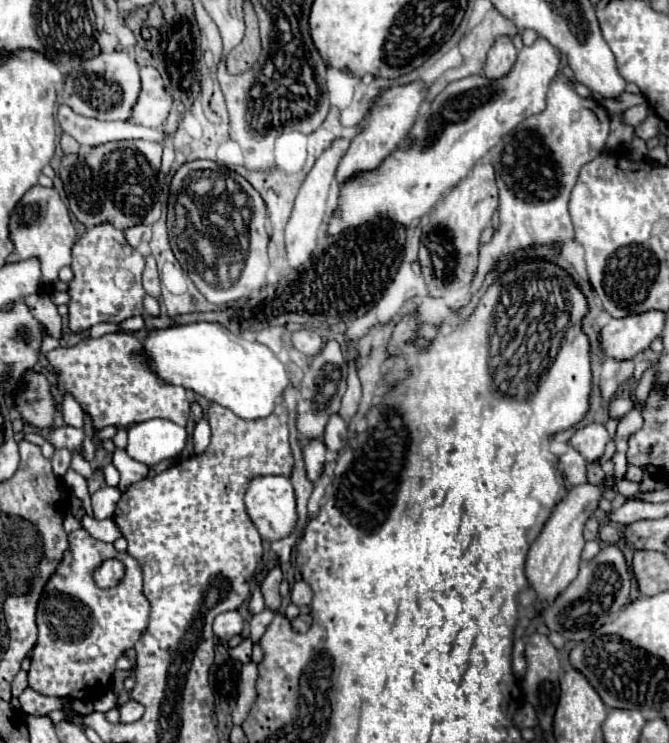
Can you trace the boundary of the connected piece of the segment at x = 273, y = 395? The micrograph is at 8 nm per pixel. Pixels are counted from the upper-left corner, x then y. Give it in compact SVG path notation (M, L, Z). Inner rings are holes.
M198 322L150 330L144 338L144 348L154 372L162 380L194 390L210 402L218 402L242 420L270 416L274 406L282 400L284 390L292 384L286 364L282 364L268 346L242 340L220 324Z

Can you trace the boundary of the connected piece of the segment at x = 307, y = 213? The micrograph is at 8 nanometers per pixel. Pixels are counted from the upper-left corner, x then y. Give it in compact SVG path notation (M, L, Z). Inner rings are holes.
M346 138L336 140L332 144L332 148L328 148L318 158L312 172L308 174L308 178L304 180L304 184L300 188L300 194L298 194L296 204L294 204L294 212L292 212L292 216L288 220L288 226L286 226L286 260L288 260L292 270L300 270L304 266L304 262L310 258L312 250L316 248L316 238L320 236L322 224L326 220L326 200L328 200L330 186L334 182L332 176L334 176L334 172L338 168L338 162L340 162L340 158L342 158L342 154L346 152L348 146L350 146L350 140L346 140Z

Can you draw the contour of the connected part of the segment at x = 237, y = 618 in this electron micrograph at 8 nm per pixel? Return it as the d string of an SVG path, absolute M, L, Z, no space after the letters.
M236 610L224 612L224 614L218 614L214 620L214 634L218 640L228 642L232 636L238 636L242 632L242 626L244 626L244 620Z

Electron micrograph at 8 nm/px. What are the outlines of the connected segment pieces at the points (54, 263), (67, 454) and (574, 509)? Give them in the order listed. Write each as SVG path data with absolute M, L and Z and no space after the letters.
M44 186L30 188L22 196L22 200L16 204L10 216L8 230L10 230L10 240L14 244L14 252L6 258L6 262L14 264L18 260L38 258L42 264L42 280L40 280L42 286L56 282L60 268L70 266L72 246L74 246L74 240L78 240L78 236L70 222L66 204L60 200L60 194L54 188L44 188Z
M62 448L62 450L56 450L54 456L52 456L52 470L58 478L62 478L66 474L66 470L70 468L70 458L72 458L72 452Z
M606 476L600 486L596 484L578 484L572 486L566 494L564 500L560 500L550 518L546 520L540 536L534 540L530 546L528 558L526 558L526 576L530 586L538 592L538 602L536 602L536 612L542 612L544 608L550 606L550 602L576 578L578 574L578 564L580 564L580 554L584 548L584 524L586 520L596 512L598 502L604 496L606 488L614 488L614 478Z

